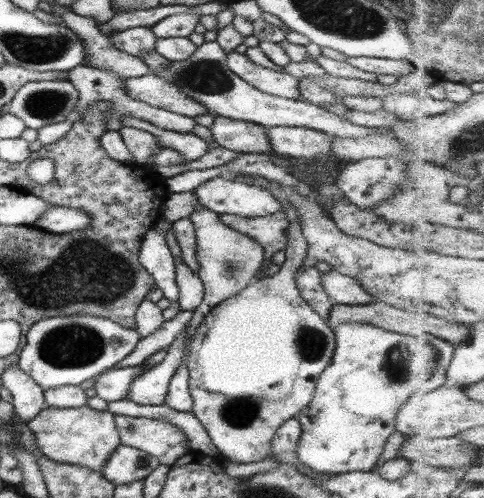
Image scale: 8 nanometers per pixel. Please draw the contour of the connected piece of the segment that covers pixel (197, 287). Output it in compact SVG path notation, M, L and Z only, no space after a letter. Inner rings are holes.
M180 256L174 259L174 262L179 311L191 311L202 301L201 279L196 272L187 267Z

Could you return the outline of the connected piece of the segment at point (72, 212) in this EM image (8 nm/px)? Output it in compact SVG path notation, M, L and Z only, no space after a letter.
M50 205L32 226L51 234L67 234L83 230L89 224L89 215L77 208Z

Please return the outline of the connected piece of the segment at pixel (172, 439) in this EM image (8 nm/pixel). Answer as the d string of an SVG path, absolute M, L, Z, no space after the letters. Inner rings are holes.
M115 415L114 424L120 445L153 456L159 465L171 467L181 456L189 453L185 449L185 435L170 422Z

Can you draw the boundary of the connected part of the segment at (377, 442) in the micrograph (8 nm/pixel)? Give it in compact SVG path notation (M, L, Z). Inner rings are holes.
M343 323L335 325L332 330L334 334L335 350L333 356L330 358L329 364L321 371L319 379L315 385L314 396L311 401L294 417L300 425L300 437L296 449L296 458L300 468L304 467L319 474L343 474L344 472L367 472L377 463L384 450L384 445L387 437L394 432L394 421L399 408L408 400L411 394L418 394L419 392L432 392L437 388L441 388L447 384L447 369L451 366L453 355L456 352L456 345L443 337L437 335L419 335L409 336L402 335L395 332L389 332L387 329L375 327L375 325L365 323Z

